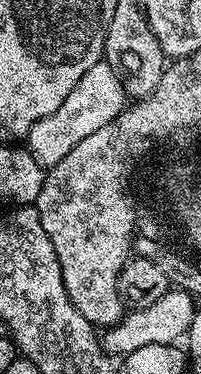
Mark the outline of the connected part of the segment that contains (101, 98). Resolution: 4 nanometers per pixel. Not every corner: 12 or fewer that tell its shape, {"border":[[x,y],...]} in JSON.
{"border":[[101,59],[62,107],[38,119],[26,148],[62,163],[126,108],[121,74]]}

